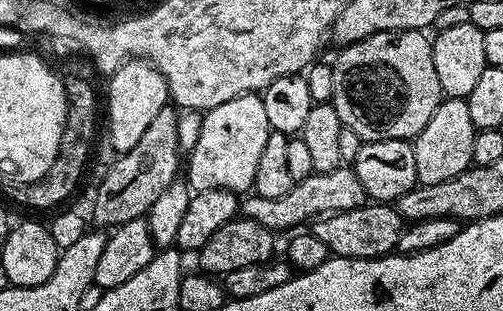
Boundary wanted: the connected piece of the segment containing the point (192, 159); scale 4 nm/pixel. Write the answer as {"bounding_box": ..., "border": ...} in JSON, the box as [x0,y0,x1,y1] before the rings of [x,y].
{"bounding_box":[185,95,271,194],"border":[[[262,95],[229,98],[229,102],[221,102],[221,106],[206,109],[200,137],[185,160],[186,183],[195,192],[223,188],[236,194],[246,193],[255,183],[257,161],[261,159],[261,150],[265,150],[265,142],[271,133]]]}

